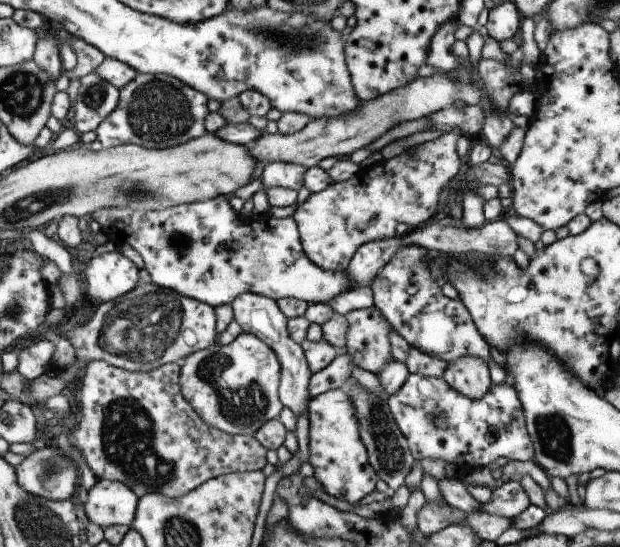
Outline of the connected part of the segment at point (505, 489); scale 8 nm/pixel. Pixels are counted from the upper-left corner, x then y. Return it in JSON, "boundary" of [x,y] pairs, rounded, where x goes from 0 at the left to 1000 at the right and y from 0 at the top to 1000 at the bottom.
{"boundary":[[[839,878],[816,879],[794,898],[792,912],[785,920],[774,920],[774,936],[829,949],[839,943],[855,921],[852,903],[845,898]]]}

